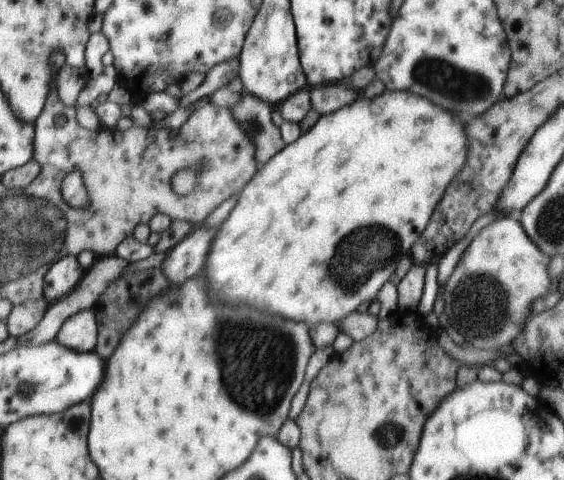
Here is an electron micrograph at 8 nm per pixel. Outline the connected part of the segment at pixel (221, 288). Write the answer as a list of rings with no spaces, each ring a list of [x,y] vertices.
[[[386,90],[386,93],[380,97],[372,99],[372,109],[370,109],[370,99],[362,95],[360,99],[354,99],[332,113],[321,115],[315,125],[301,134],[294,143],[285,145],[274,157],[258,167],[252,179],[243,187],[237,204],[219,228],[209,251],[205,269],[202,271],[204,279],[208,277],[212,295],[220,297],[228,305],[248,303],[254,305],[256,309],[278,313],[286,319],[304,321],[309,327],[322,322],[338,323],[349,313],[357,310],[358,305],[375,299],[380,288],[394,273],[398,261],[404,256],[410,256],[413,243],[428,225],[434,208],[442,199],[448,184],[466,163],[469,137],[465,125],[458,121],[458,117],[454,117],[452,123],[452,117],[454,115],[450,111],[430,103],[430,99],[418,97],[412,92],[406,93],[404,90],[390,91],[390,93]]]

